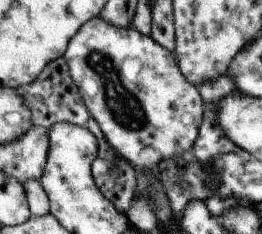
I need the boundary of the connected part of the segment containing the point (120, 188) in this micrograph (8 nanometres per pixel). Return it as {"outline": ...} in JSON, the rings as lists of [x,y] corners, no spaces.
{"outline":[[[97,156],[91,162],[91,175],[102,196],[105,196],[119,213],[124,214],[129,201],[133,199],[137,170],[122,158],[117,157],[108,162]]]}

